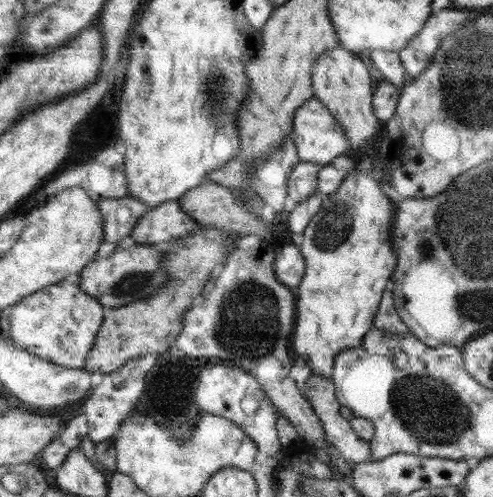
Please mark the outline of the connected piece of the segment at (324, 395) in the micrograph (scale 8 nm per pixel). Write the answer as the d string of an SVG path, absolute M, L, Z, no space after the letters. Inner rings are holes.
M312 374L304 384L304 395L312 406L314 414L318 416L324 430L325 442L332 448L340 452L340 456L348 462L366 463L370 461L370 446L368 441L359 438L356 431L350 426L350 423L340 414L341 404L335 397L334 381L324 375Z

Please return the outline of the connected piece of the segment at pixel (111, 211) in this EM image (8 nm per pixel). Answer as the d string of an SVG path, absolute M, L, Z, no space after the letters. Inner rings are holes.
M132 196L120 199L102 199L97 208L102 214L102 244L120 243L130 237L138 220L148 212L149 208Z

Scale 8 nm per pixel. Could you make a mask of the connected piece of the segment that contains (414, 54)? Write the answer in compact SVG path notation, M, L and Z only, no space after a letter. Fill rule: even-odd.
M454 6L444 7L438 14L430 15L424 28L420 30L408 44L399 50L400 60L404 66L404 74L411 80L416 78L432 61L434 53L440 47L440 41L468 20L468 14Z

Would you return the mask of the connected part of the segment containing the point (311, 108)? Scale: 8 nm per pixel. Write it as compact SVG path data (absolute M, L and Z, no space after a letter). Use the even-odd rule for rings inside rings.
M310 97L294 114L292 140L296 143L299 160L316 165L330 165L349 146L342 125L317 98Z

